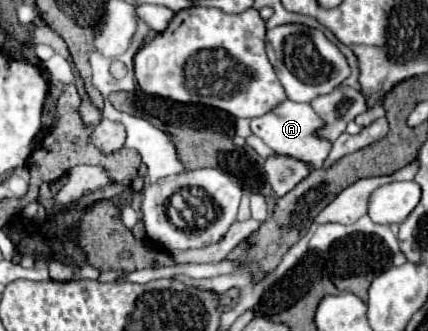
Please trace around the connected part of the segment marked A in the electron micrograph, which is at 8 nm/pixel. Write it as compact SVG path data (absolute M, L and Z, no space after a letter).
M283 100L267 114L251 120L251 132L255 136L259 136L271 150L275 150L279 154L303 158L305 162L309 162L315 168L319 168L323 164L323 160L327 158L327 154L331 150L329 142L315 136L317 128L321 128L321 118L313 112L313 108L309 104L299 104L293 100Z

